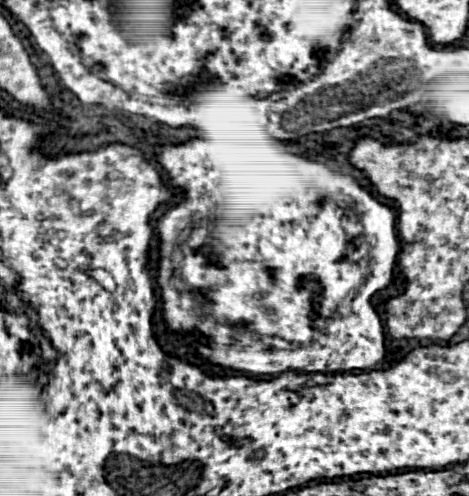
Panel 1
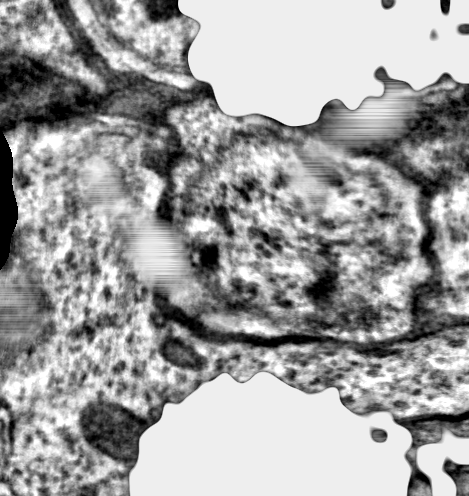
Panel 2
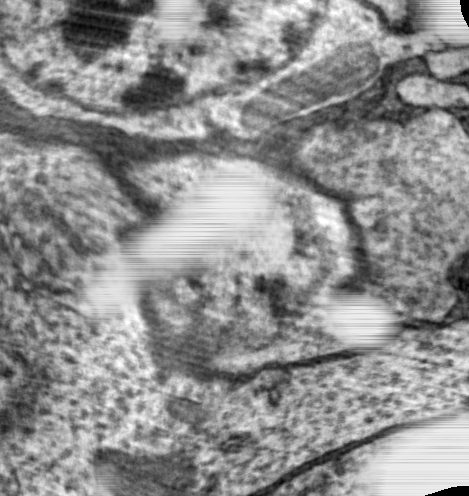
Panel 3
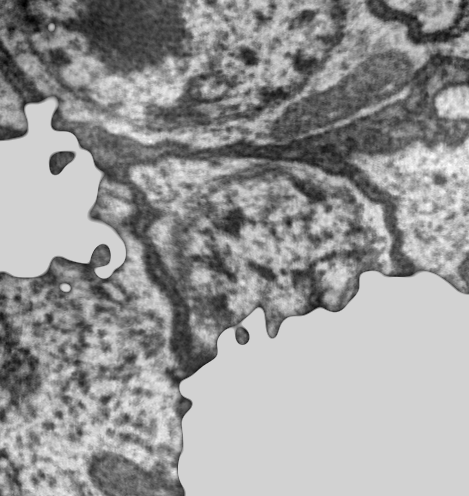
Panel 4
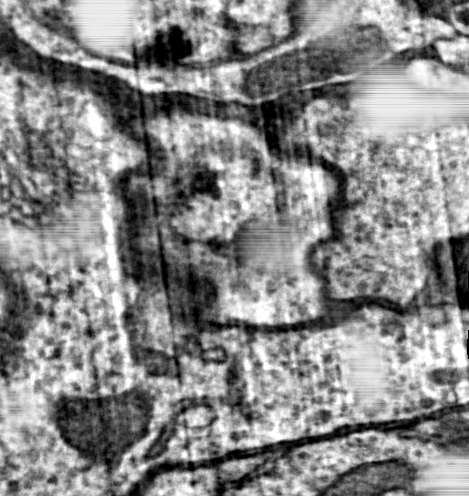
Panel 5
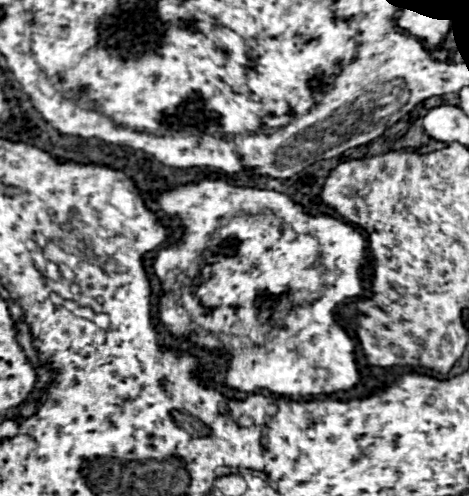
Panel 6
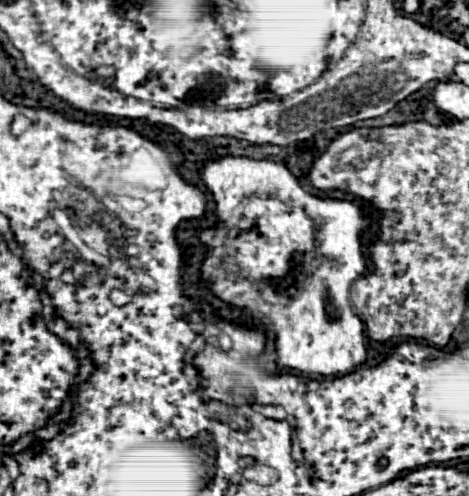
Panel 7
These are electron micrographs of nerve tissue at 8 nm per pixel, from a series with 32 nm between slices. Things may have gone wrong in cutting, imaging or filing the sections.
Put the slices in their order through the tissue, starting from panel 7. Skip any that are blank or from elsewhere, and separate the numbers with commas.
7, 5, 6, 3, 1, 4, 2

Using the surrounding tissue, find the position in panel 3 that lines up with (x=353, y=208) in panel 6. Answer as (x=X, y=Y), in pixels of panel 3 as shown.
(x=325, y=173)

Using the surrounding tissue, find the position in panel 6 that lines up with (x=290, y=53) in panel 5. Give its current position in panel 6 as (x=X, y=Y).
(x=313, y=124)

